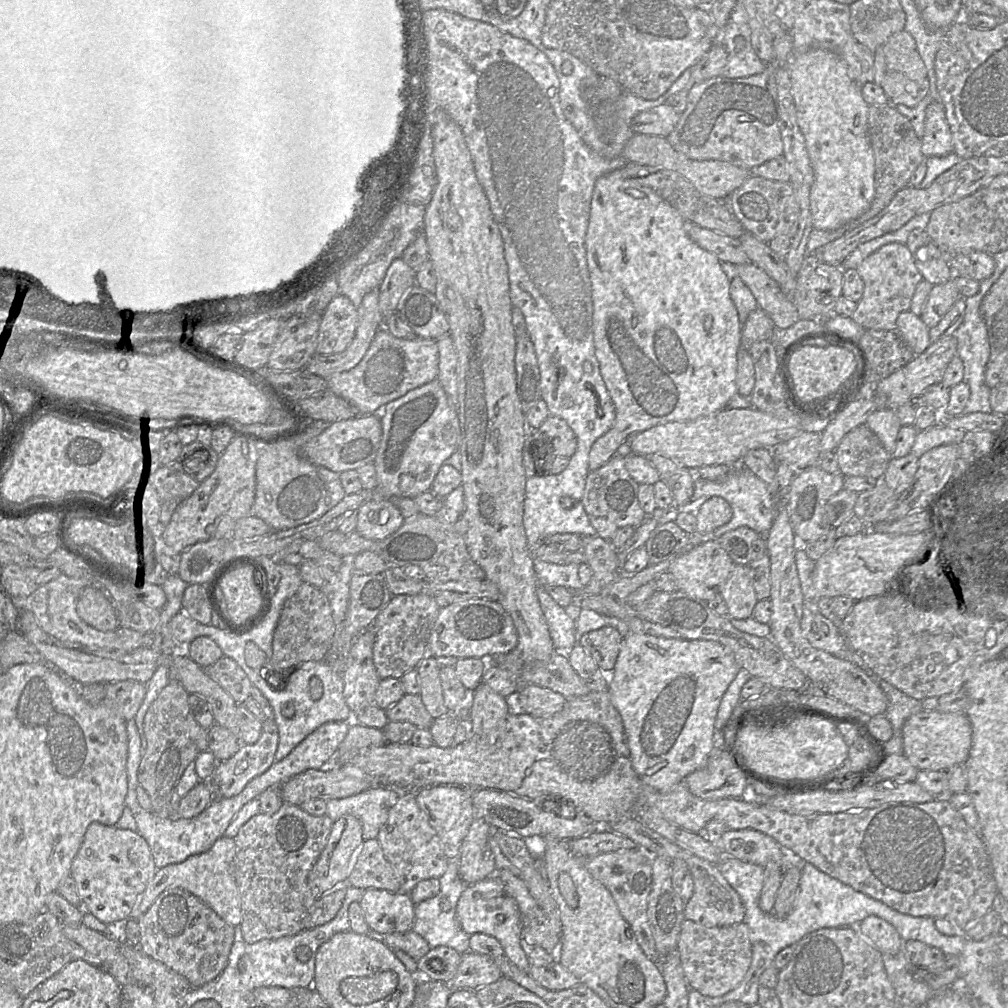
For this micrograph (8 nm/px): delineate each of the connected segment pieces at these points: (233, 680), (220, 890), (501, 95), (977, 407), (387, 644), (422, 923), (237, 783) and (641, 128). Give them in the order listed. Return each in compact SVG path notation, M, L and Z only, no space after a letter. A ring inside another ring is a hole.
M223 656L213 665L203 669L237 704L244 704L251 697L252 683L233 659Z
M222 836L208 851L192 855L181 863L169 864L157 869L130 917L134 919L141 917L165 889L180 887L198 897L225 922L233 927L238 926L242 921L242 909L240 892L234 878L235 853L235 839Z
M431 9L424 12L423 24L430 50L430 70L428 77L429 103L427 108L425 132L421 142L419 155L415 163L413 173L410 176L402 196L383 222L376 236L361 253L341 267L340 271L337 273L338 294L347 297L353 305L358 308L367 293L380 287L392 262L396 259L400 259L403 256L404 251L414 242L417 236L423 232L426 209L432 199L437 185L437 172L433 156L433 139L431 133L432 126L435 122L435 110L444 111L454 122L458 124L463 132L466 145L471 154L477 180L489 200L491 213L500 230L504 243L504 257L508 268L510 300L512 307L515 306L522 311L525 318L527 333L534 344L540 371L541 399L546 402L549 414L565 420L577 438L576 451L570 457L568 466L565 470L559 474L536 475L526 479L523 525L533 560L533 551L542 545L545 537L549 535L557 533L574 533L580 536L597 535L597 531L591 525L588 515L584 509L582 497L586 485L586 477L590 472L588 469L589 452L593 443L612 428L615 422L615 406L605 386L600 373L599 363L595 356L593 343L593 301L586 260L585 235L588 227L592 193L596 180L612 171L622 169L627 165L628 161L621 155L615 158L605 158L600 156L583 142L576 129L564 116L559 99L560 81L553 64L549 58L533 44L525 39L520 39L509 33L503 32L491 24L469 19L458 13L442 9ZM565 496L573 498L574 505L572 508L567 509L561 505L561 500Z
M990 276L980 284L979 292L976 295L965 299L966 308L964 321L953 335L957 339L957 356L962 360L964 365L963 382L968 384L970 388L970 399L962 415L976 412L992 413L990 406L990 394L992 389L987 386L985 381L986 366L990 358L990 345L987 328L980 313L980 305L996 281L997 280L992 281L992 277Z
M424 594L396 595L371 626L375 630L373 663L380 679L397 678L412 669L428 655L428 640L441 607L433 597Z
M458 860L449 861L448 868L439 878L439 882L440 891L438 895L415 904L415 919L412 929L428 942L430 948L447 946L461 954L469 952L469 940L471 935L462 930L456 914L456 905L467 886L459 875Z
M273 718L265 719L262 722L261 735L254 744L242 744L231 758L218 762L209 781L214 784L214 795L217 793L217 797L231 798L241 793L250 780L264 773L274 763L278 741L277 724Z
M663 104L638 113L632 118L630 127L635 134L667 137L680 116L670 105Z

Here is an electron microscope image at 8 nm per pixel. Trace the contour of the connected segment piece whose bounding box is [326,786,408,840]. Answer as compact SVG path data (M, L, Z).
M379 786L345 798L327 801L326 815L336 821L344 815L353 815L362 824L363 839L376 839L388 819L389 810L408 790Z

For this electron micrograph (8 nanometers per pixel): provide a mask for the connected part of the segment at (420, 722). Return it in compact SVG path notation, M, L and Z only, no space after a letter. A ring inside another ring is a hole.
M405 694L386 709L386 714L390 721L410 722L422 729L429 729L434 721L419 694Z

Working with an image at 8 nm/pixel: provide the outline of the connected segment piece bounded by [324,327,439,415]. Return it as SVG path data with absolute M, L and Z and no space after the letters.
M380 328L368 351L358 365L349 371L324 378L328 390L343 398L359 414L377 414L389 403L409 391L437 379L439 373L439 350L436 340L415 337L396 338L385 328Z

